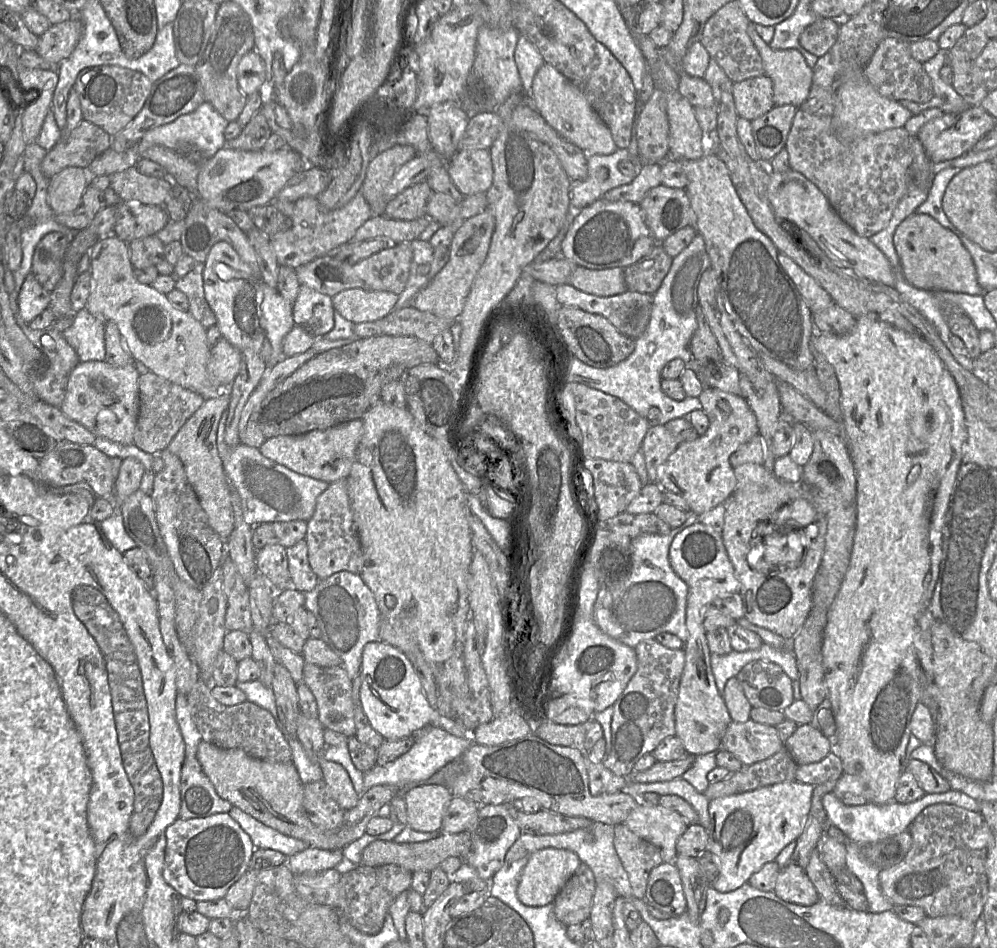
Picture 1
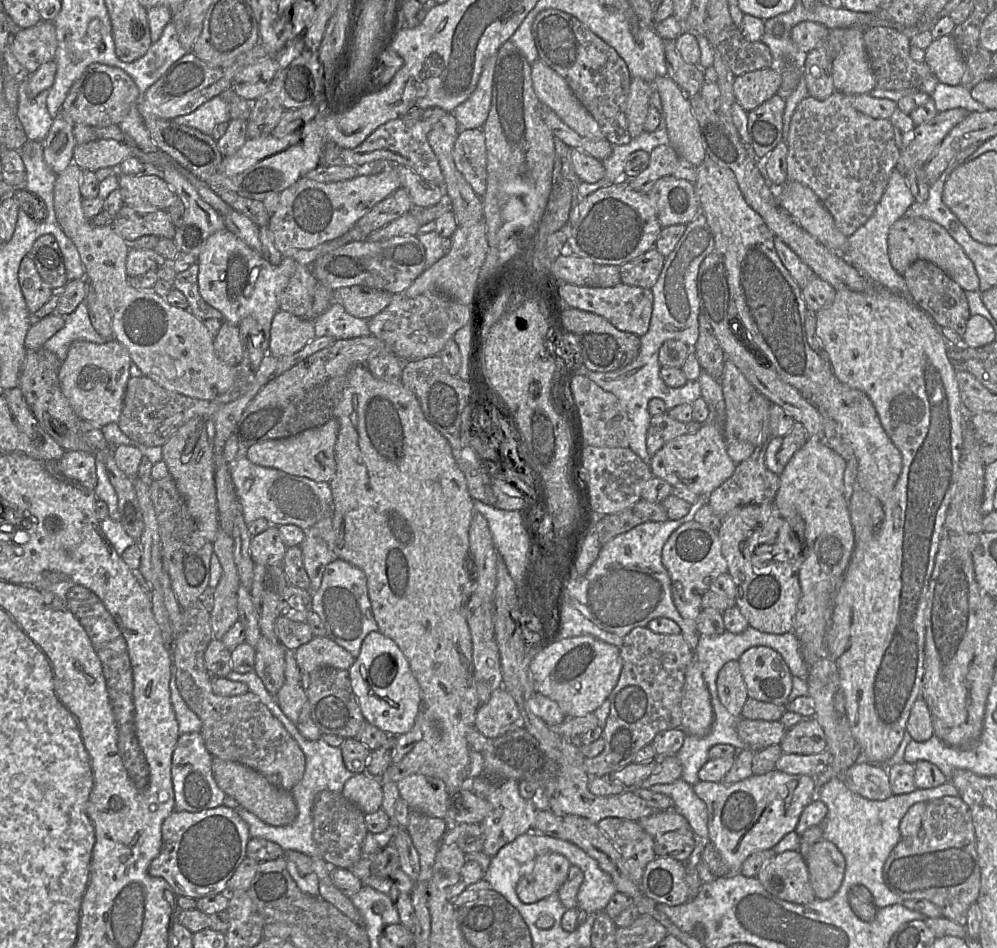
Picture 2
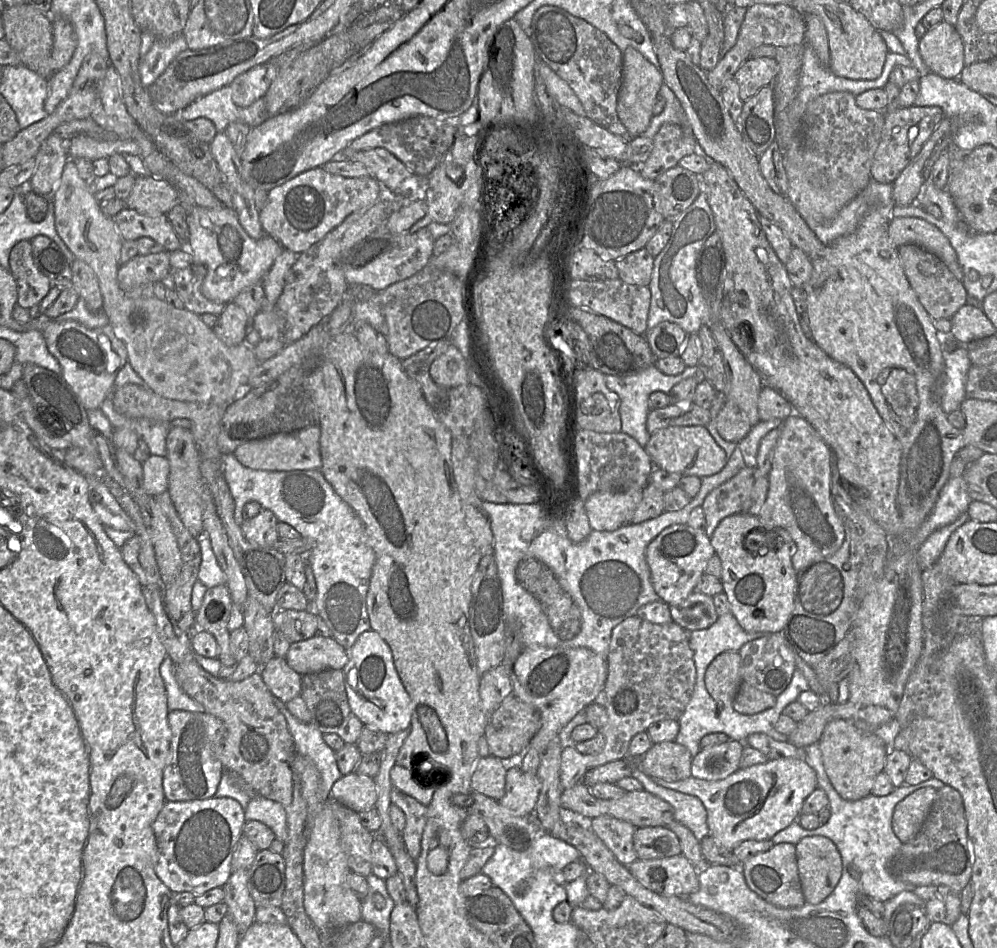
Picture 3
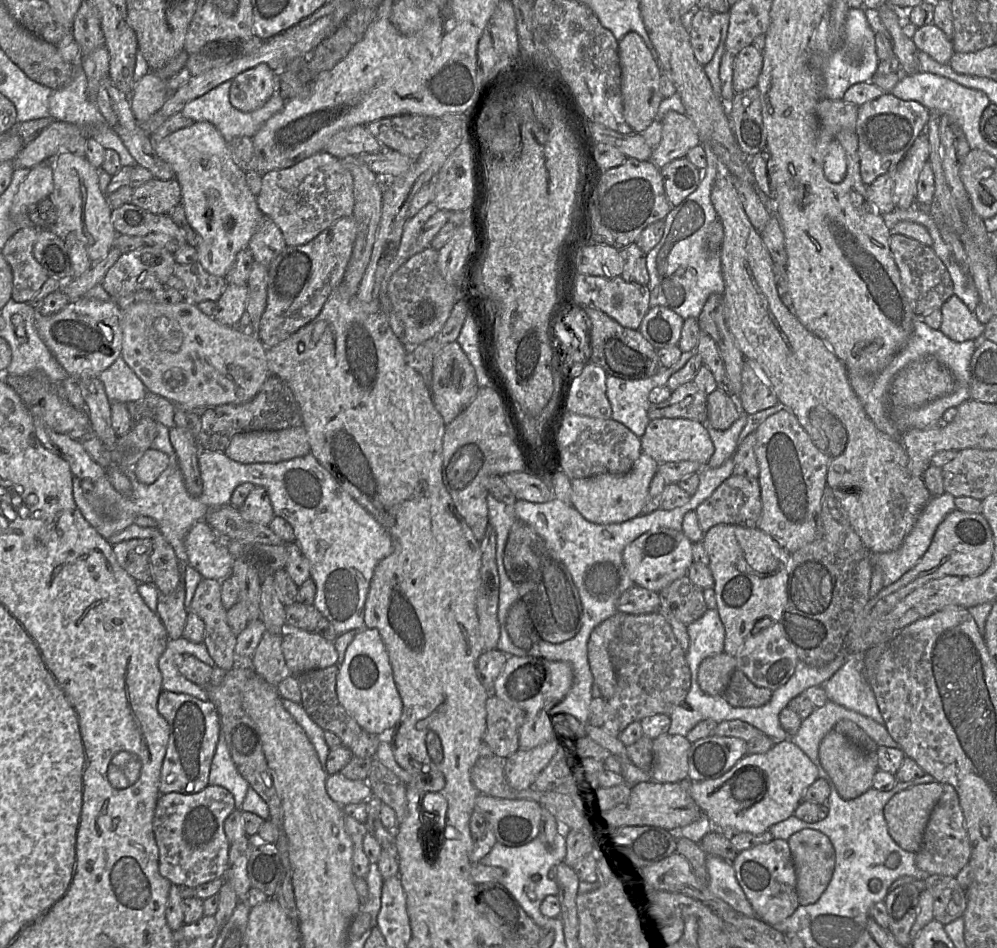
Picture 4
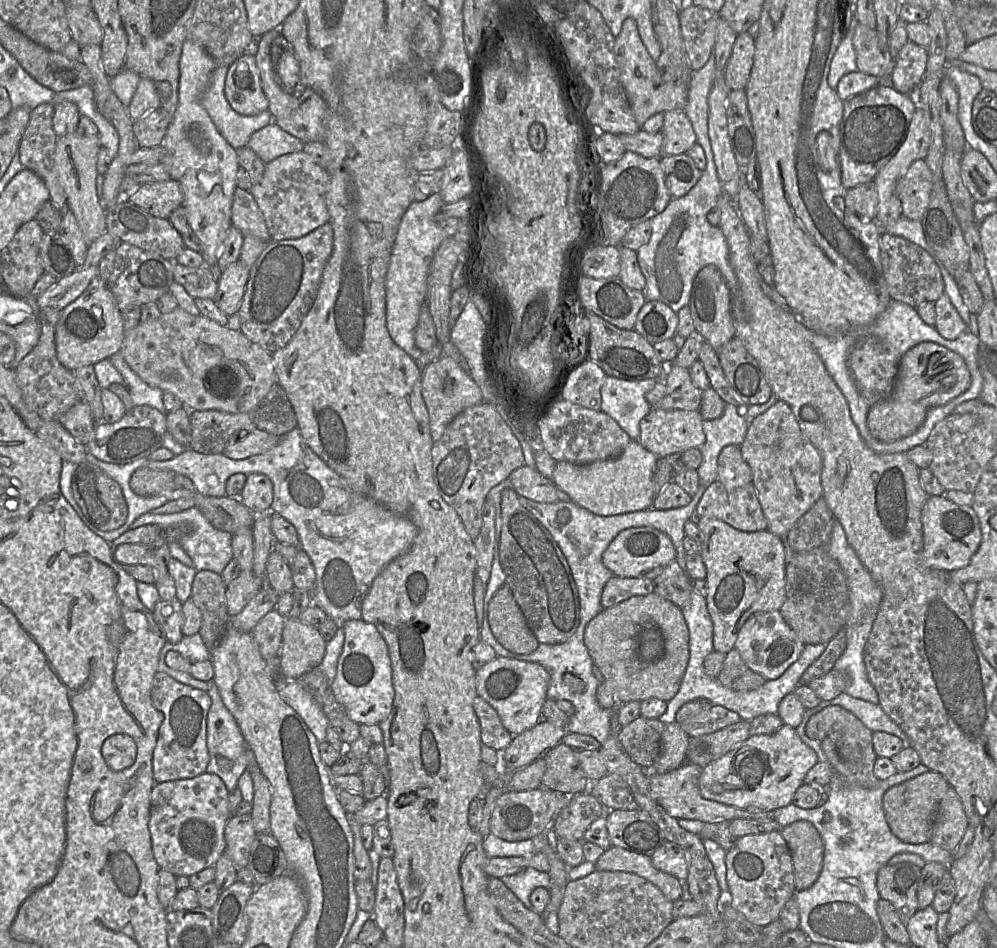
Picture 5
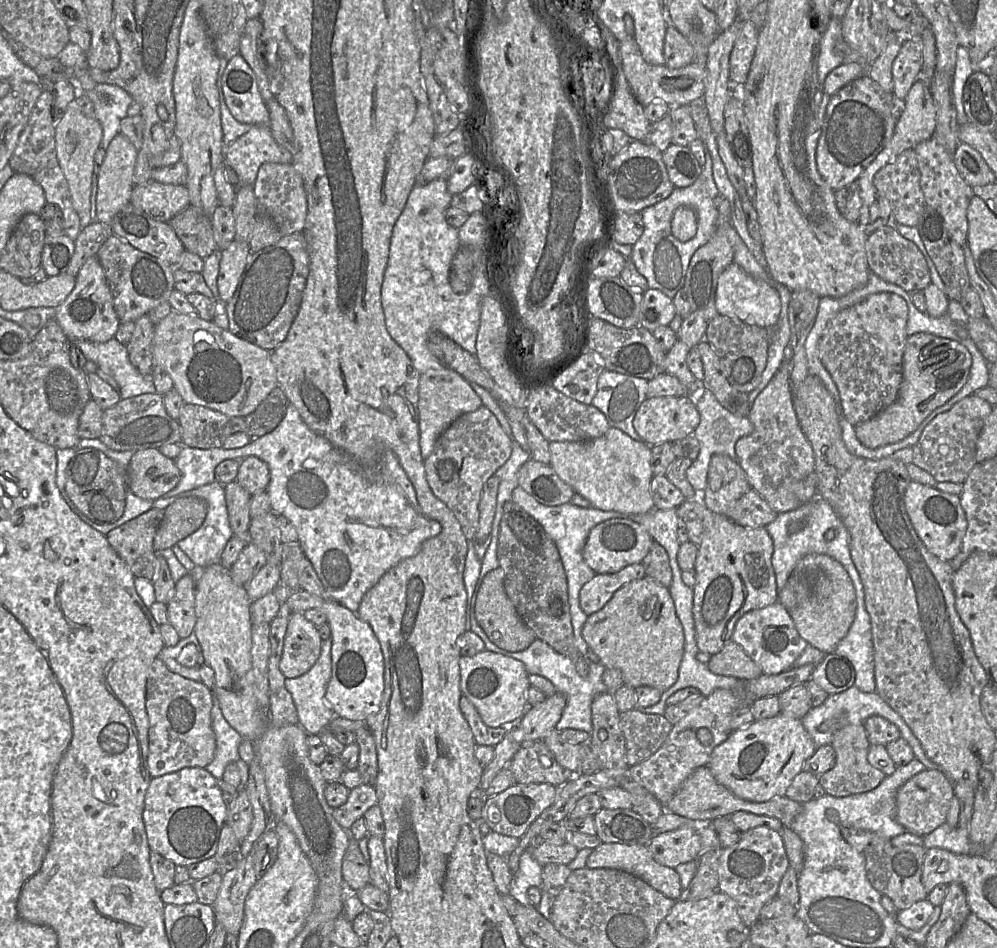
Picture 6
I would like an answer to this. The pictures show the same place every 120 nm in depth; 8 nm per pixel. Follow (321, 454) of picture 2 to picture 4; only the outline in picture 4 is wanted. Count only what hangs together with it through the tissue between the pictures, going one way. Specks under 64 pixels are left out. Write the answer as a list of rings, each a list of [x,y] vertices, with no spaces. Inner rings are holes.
[[[303,426],[275,430],[253,431],[235,435],[225,454],[243,464],[277,463],[311,452]]]

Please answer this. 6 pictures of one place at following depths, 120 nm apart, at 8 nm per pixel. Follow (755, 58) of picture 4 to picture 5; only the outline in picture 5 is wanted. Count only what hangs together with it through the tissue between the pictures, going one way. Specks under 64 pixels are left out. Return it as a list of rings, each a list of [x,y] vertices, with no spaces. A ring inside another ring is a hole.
[[[748,31],[737,35],[731,56],[724,70],[727,86],[731,90],[745,90],[754,63],[756,44]]]

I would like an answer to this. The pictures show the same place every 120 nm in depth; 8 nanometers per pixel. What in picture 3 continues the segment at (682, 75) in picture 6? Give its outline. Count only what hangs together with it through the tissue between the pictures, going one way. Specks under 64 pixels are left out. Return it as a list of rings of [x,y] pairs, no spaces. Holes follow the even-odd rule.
[[[628,47],[622,53],[622,81],[618,93],[617,115],[633,138],[645,132],[653,117],[653,107],[664,84],[660,69],[650,63],[640,52]]]

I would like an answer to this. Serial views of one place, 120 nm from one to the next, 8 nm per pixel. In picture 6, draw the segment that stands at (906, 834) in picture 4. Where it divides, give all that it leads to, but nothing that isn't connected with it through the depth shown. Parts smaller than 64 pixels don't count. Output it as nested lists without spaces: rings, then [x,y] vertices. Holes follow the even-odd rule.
[[[925,768],[925,770],[912,776],[898,789],[896,821],[910,833],[923,837],[945,823],[953,796],[951,780],[942,771]]]

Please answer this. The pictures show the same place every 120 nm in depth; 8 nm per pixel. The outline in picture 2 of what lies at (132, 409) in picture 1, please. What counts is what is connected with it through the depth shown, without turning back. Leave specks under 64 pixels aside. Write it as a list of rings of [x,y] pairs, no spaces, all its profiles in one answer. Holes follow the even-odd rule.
[[[115,339],[105,343],[78,340],[71,344],[67,357],[61,362],[58,376],[61,389],[80,419],[100,428],[118,423],[123,407],[132,363],[126,347]]]

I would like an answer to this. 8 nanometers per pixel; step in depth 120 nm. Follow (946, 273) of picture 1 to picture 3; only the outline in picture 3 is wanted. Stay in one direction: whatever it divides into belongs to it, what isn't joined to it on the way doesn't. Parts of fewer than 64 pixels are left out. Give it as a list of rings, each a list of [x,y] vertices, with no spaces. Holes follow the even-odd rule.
[[[915,217],[891,218],[888,235],[896,248],[905,244],[916,244],[934,254],[948,267],[956,279],[963,280],[963,270],[955,250],[947,237],[934,225]]]

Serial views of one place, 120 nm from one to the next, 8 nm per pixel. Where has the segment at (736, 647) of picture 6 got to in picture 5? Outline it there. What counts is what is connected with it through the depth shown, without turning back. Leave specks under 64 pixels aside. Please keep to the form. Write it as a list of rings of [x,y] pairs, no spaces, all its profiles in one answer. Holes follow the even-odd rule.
[[[735,647],[726,653],[723,667],[717,679],[724,687],[733,691],[755,690],[766,681],[763,676],[752,671],[743,662]]]

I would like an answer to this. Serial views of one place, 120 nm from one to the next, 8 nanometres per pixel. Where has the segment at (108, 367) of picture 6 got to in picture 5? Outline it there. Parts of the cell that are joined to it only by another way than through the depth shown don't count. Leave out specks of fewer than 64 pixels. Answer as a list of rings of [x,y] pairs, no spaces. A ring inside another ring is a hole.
[[[121,351],[110,356],[109,360],[122,375],[124,385],[136,406],[147,405],[167,414],[163,403],[164,391],[144,382],[127,364]]]

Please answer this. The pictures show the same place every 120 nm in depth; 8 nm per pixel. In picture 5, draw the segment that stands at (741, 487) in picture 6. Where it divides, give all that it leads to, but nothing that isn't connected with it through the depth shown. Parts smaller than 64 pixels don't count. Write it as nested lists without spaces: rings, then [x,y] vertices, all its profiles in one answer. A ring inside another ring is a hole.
[[[738,445],[725,446],[717,462],[717,479],[726,487],[740,487],[752,483],[752,471]]]

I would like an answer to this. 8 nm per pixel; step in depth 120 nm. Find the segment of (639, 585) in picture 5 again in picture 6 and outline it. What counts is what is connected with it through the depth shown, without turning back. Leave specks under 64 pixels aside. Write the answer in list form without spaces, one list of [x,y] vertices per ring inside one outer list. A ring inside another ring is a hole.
[[[642,563],[631,564],[613,574],[596,574],[580,590],[580,607],[588,616],[601,610],[624,585],[646,576]]]

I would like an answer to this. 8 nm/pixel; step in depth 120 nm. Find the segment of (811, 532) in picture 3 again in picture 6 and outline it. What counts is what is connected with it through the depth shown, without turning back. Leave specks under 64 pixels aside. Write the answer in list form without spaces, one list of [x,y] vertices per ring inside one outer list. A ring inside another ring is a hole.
[[[789,342],[789,350],[785,360],[751,406],[748,419],[754,427],[753,432],[740,438],[735,445],[737,461],[745,471],[751,488],[778,514],[795,510],[812,501],[817,496],[814,453],[809,441],[800,428],[795,412],[792,400],[790,372],[791,359]]]

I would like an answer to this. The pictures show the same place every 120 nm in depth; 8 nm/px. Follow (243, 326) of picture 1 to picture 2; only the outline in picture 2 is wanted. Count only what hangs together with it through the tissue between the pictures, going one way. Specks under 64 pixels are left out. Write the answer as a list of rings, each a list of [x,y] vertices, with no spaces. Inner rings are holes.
[[[224,228],[218,230],[209,236],[207,242],[197,257],[196,263],[199,266],[198,287],[203,300],[216,308],[223,314],[223,320],[232,324],[239,325],[240,322],[248,316],[255,318],[261,328],[265,331],[266,341],[270,342],[271,323],[275,314],[280,310],[279,296],[288,285],[294,275],[297,265],[310,267],[317,259],[325,254],[336,250],[339,247],[337,240],[324,242],[313,249],[293,250],[293,256],[283,256],[282,262],[275,266],[270,264],[262,254],[249,247],[243,240],[237,237],[233,232]]]

